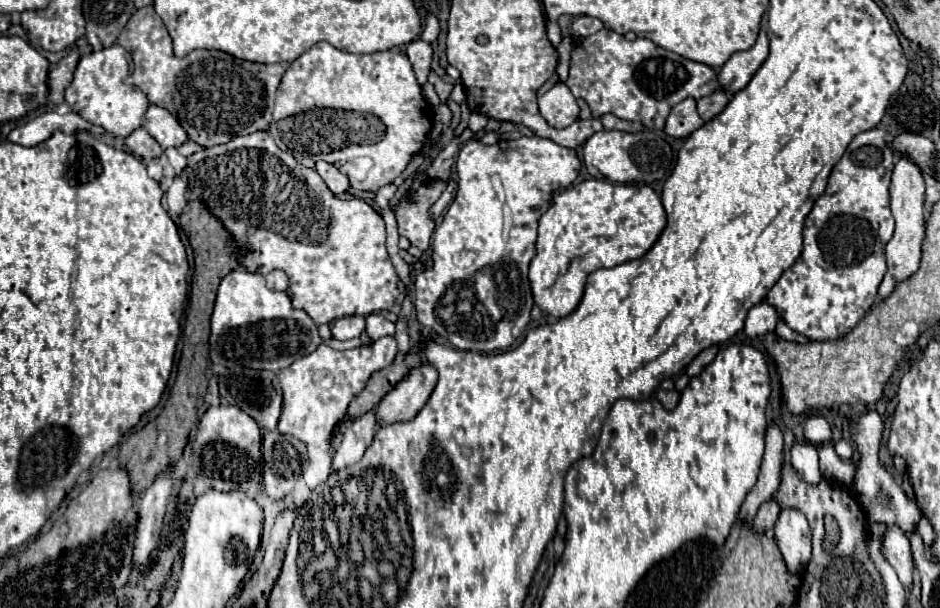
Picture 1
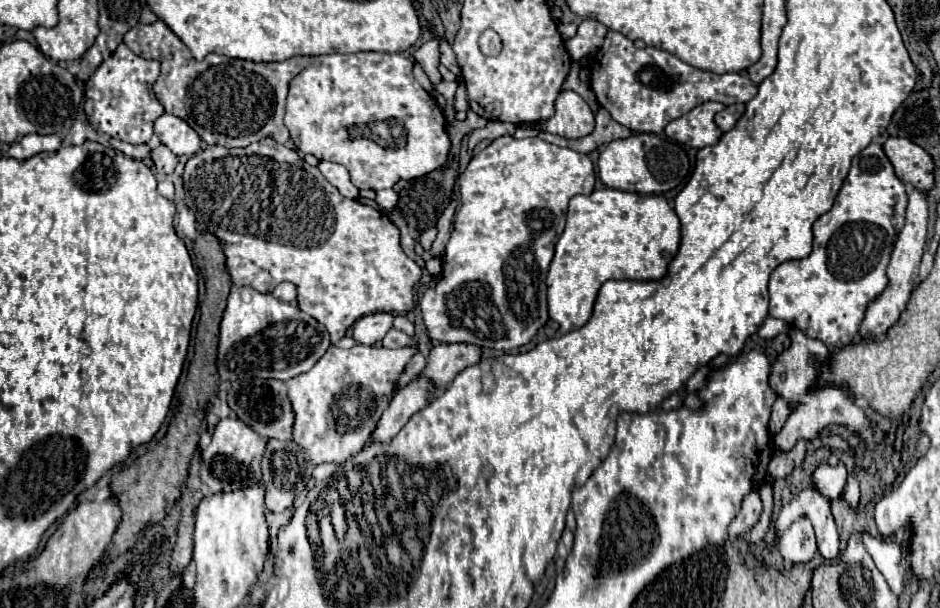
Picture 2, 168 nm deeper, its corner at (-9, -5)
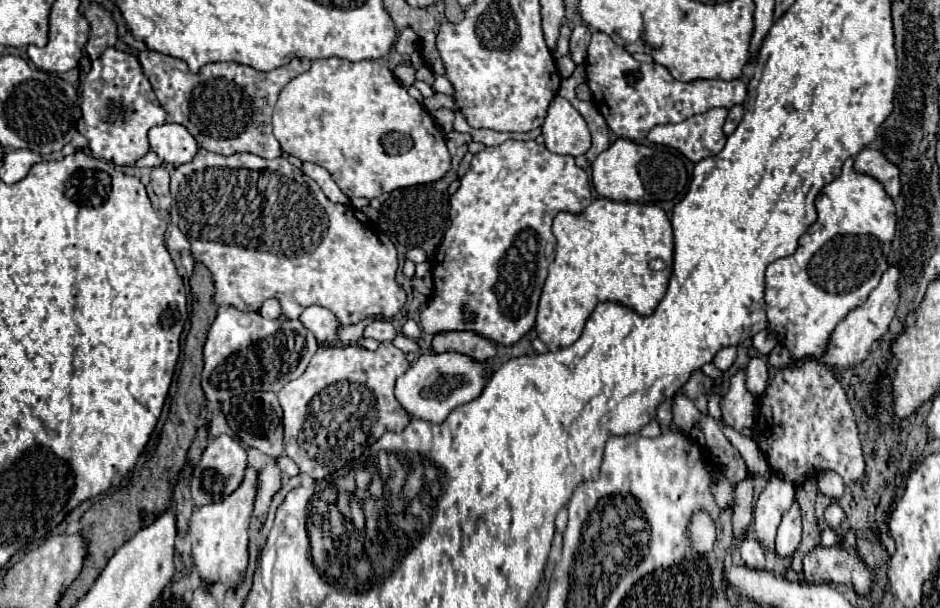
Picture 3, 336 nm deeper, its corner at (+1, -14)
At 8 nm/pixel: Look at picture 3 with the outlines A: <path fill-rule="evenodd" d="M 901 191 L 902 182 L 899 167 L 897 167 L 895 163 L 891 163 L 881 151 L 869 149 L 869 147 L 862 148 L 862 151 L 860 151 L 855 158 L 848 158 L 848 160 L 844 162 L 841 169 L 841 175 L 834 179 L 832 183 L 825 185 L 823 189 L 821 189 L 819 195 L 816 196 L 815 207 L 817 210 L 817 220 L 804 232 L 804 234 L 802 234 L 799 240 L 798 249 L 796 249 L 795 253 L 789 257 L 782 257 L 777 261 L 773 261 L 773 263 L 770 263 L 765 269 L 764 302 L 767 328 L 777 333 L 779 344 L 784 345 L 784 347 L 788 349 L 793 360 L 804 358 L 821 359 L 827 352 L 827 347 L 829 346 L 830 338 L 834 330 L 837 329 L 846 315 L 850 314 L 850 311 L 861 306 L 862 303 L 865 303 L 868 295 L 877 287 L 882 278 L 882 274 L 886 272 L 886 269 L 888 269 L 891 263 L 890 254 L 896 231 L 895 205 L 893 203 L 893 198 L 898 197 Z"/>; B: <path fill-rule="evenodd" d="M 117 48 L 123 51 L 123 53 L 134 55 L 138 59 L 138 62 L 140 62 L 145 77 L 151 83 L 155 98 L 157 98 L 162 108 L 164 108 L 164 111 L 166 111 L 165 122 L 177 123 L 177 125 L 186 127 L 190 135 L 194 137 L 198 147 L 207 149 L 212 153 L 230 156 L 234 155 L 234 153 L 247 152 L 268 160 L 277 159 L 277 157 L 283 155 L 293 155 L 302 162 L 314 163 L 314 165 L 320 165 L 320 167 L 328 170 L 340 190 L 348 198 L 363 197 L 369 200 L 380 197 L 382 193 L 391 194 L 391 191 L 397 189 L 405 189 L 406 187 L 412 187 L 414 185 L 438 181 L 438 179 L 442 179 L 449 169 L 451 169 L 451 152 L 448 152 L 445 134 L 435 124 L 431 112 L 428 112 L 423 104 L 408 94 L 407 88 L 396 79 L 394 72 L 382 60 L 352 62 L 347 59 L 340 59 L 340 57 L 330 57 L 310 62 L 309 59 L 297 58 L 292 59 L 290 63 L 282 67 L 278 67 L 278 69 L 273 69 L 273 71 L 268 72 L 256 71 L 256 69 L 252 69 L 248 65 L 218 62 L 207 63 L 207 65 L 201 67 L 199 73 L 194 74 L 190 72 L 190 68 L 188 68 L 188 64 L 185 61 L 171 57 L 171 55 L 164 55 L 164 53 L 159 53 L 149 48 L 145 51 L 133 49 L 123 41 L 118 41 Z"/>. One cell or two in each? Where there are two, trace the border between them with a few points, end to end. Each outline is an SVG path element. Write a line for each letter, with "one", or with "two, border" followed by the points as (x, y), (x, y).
A: two, border (855, 158), (853, 165), (858, 170), (873, 176), (892, 198)
B: two, border (311, 62), (305, 71), (294, 77), (281, 90), (273, 106), (272, 133), (284, 154)

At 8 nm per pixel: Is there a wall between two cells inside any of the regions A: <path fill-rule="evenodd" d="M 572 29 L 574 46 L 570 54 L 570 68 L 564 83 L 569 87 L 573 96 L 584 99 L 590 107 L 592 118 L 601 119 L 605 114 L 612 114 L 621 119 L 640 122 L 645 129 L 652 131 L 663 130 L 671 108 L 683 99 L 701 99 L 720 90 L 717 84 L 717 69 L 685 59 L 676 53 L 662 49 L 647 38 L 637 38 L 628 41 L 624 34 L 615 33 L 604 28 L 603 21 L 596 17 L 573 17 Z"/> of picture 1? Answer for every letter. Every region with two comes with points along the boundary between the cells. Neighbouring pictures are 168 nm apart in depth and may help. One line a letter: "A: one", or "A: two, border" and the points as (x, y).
A: two, border (604, 28), (589, 34), (575, 40)

